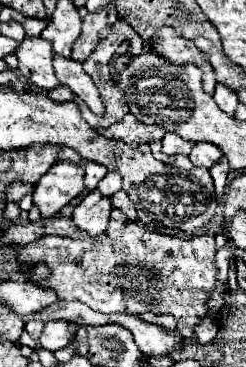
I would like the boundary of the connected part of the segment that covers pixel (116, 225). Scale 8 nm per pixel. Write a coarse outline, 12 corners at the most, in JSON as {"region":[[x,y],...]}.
{"region":[[112,210],[100,236],[18,246],[22,272],[96,312],[206,316],[214,236]]}

